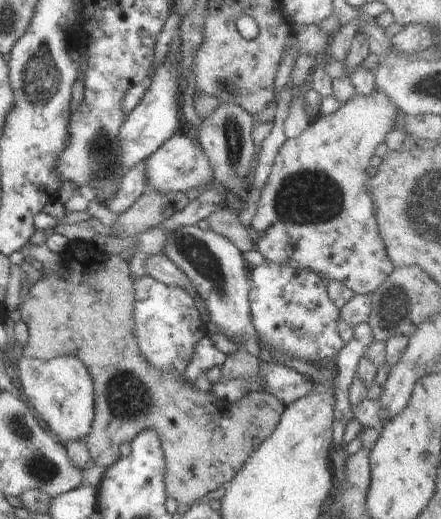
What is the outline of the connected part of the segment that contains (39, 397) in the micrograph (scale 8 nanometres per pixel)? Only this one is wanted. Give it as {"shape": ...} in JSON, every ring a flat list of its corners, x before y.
{"shape":[[71,354,57,355,50,359,36,359,16,355,19,380,26,403,37,413,37,417,50,426,52,434,63,443,71,439,83,439,89,432,95,407,94,384,87,367]]}

